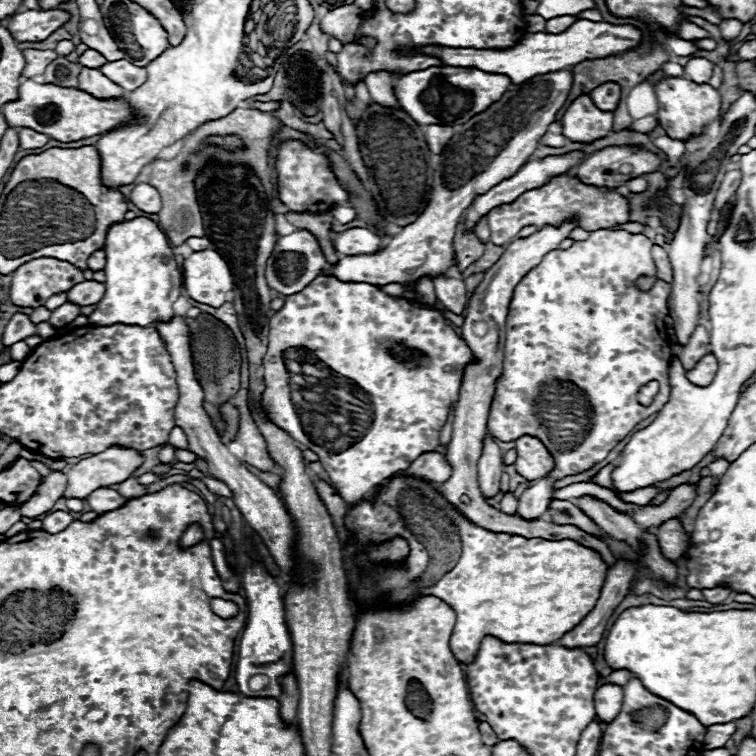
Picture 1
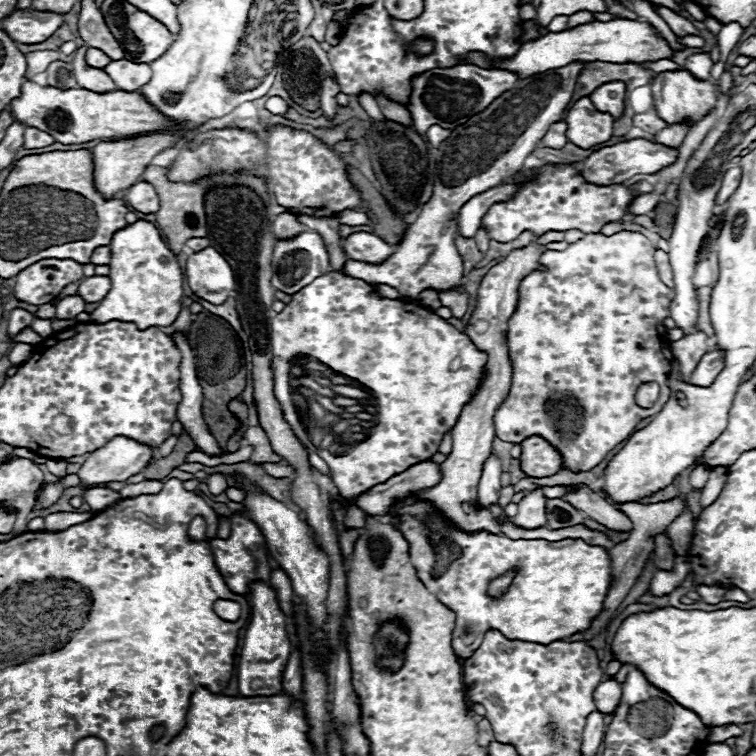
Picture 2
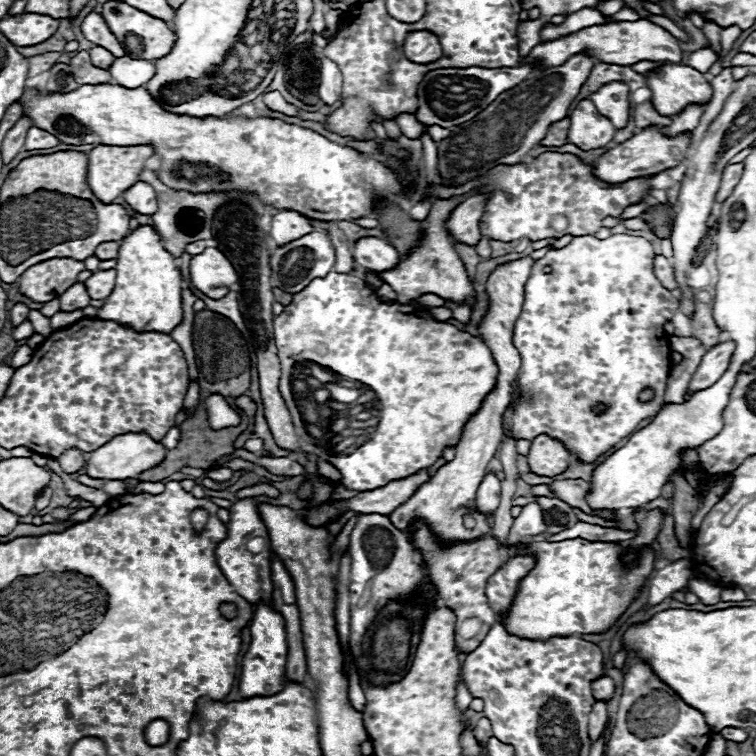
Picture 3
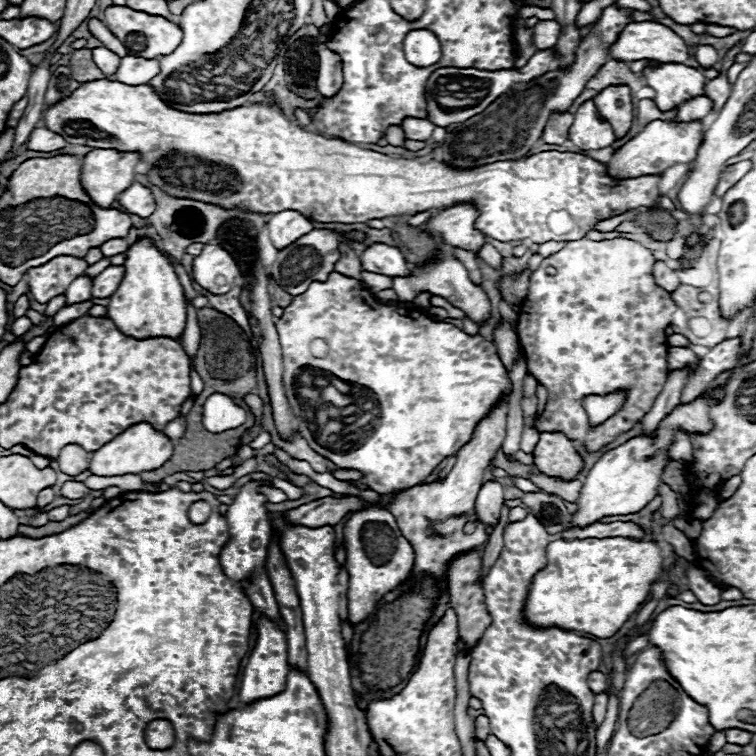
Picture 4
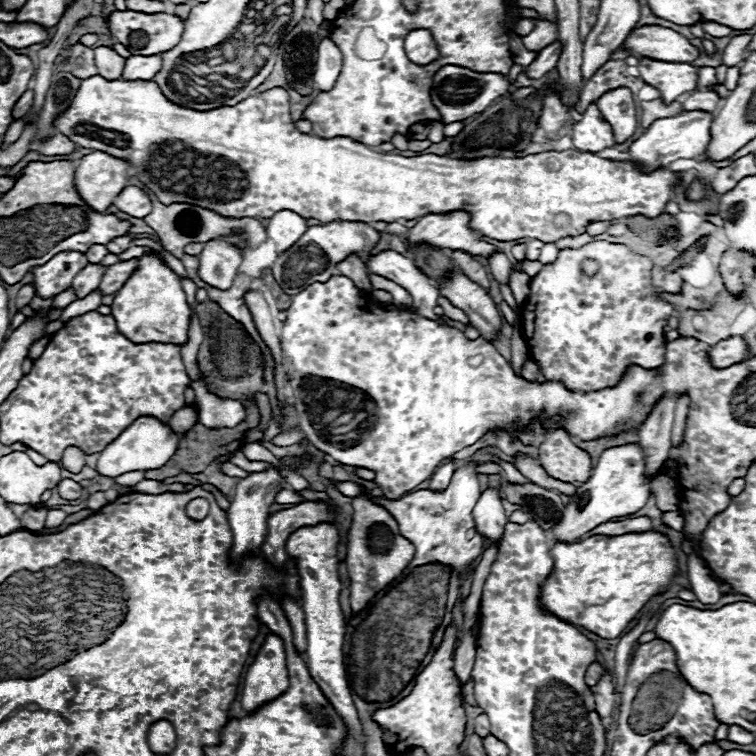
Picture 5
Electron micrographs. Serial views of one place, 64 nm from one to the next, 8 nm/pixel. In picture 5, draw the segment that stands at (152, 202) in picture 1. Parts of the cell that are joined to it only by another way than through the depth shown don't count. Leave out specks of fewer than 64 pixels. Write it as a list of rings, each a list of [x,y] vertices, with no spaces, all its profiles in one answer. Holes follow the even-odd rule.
[[[126,186],[114,198],[114,206],[118,206],[120,212],[126,212],[128,216],[134,216],[134,218],[144,218],[152,210],[152,204],[150,204],[150,198],[146,196],[146,192],[142,192],[136,186]]]

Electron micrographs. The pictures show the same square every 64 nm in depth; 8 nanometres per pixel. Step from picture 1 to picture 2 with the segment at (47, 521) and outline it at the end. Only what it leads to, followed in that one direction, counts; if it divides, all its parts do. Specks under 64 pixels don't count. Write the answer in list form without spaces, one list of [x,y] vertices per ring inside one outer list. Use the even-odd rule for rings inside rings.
[[[92,510],[86,512],[57,512],[44,518],[45,530],[59,532],[66,530],[72,525],[89,520],[94,515]]]

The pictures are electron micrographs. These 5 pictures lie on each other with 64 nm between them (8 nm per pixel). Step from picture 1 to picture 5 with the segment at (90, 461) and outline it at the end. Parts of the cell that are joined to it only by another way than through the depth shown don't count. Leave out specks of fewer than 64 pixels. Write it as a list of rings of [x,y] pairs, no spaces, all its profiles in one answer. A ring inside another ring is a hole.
[[[154,416],[136,418],[114,442],[110,442],[98,458],[98,472],[104,476],[120,476],[132,470],[154,470],[164,466],[178,450],[180,436],[170,428],[170,424],[160,422]]]

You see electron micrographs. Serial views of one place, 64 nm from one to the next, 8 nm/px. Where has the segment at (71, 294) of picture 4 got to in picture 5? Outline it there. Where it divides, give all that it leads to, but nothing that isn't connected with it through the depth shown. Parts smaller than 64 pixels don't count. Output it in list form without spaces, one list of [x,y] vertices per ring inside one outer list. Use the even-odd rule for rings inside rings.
[[[88,264],[86,268],[82,268],[82,272],[78,272],[78,276],[74,278],[74,284],[72,284],[78,298],[84,298],[94,288],[98,288],[106,270],[108,270],[108,266],[102,266],[102,264]]]

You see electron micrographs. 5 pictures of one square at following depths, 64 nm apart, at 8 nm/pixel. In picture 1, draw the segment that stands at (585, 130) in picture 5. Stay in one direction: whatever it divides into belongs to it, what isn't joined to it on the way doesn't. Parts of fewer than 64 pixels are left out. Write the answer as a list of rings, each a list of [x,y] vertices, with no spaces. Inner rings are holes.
[[[588,94],[578,96],[568,106],[568,110],[560,120],[560,124],[564,126],[562,134],[572,142],[582,142],[582,144],[590,144],[598,138],[608,136],[612,132],[612,122],[614,122],[614,112],[598,110]]]

